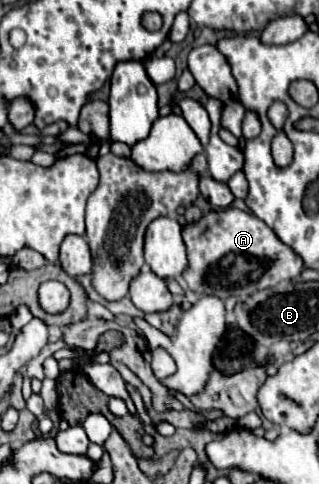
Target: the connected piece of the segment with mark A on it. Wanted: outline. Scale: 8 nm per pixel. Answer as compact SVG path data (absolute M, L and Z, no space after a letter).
M237 207L219 211L211 209L201 219L185 223L181 235L189 261L181 277L185 279L187 289L195 295L213 295L227 299L231 295L243 297L245 293L247 297L257 289L267 289L279 281L295 279L303 271L303 261L277 239L265 221Z

